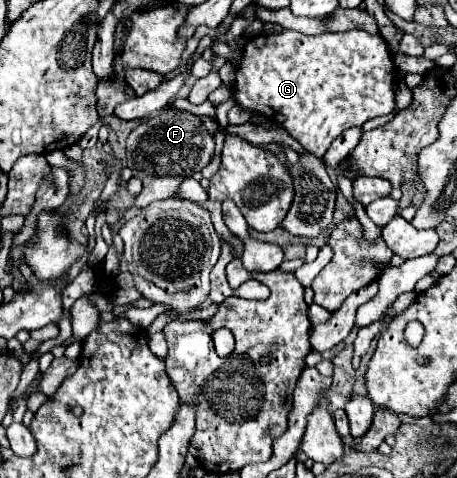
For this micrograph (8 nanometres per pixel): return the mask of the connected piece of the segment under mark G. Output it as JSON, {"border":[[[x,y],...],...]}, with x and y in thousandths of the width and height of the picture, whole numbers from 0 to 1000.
{"border":[[[619,61],[615,69],[558,73],[536,90],[532,119],[519,136],[519,165],[510,207],[519,220],[549,236],[597,249],[628,270],[676,320],[707,328],[720,303],[759,270],[790,266],[799,253],[864,232],[864,161],[869,144],[842,82],[825,69],[755,65],[755,69],[698,69],[663,73]]]}

